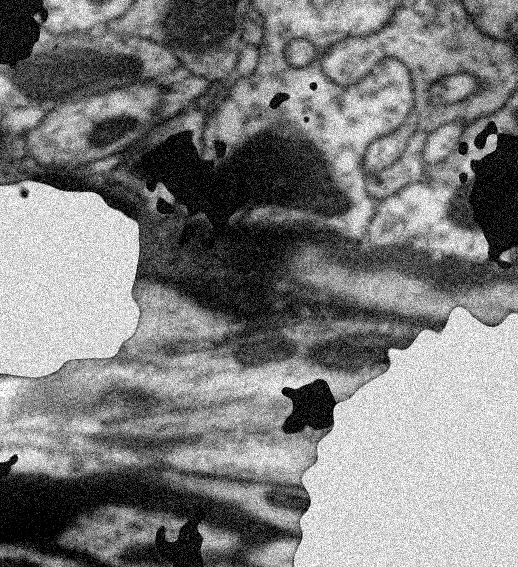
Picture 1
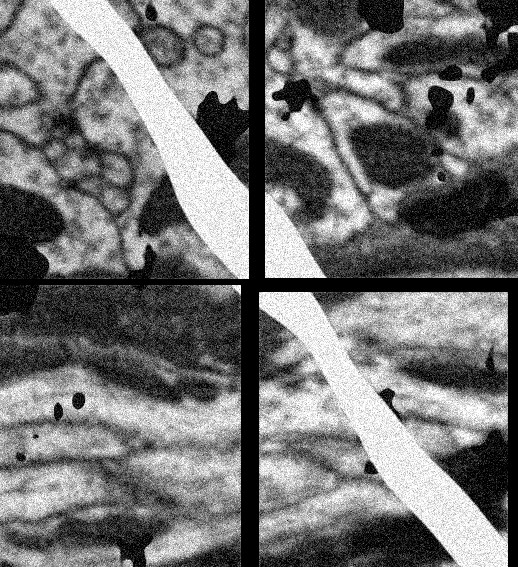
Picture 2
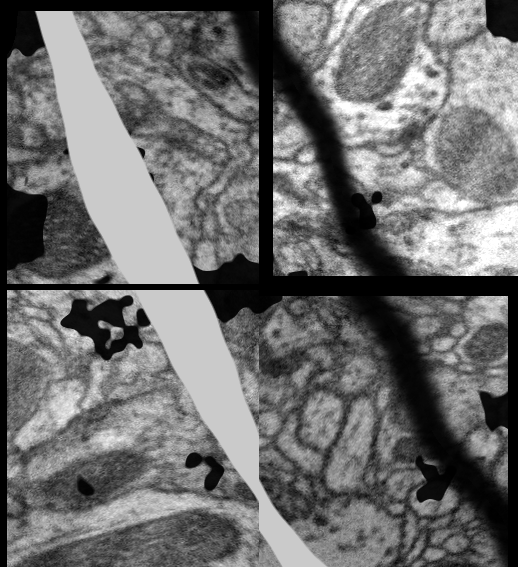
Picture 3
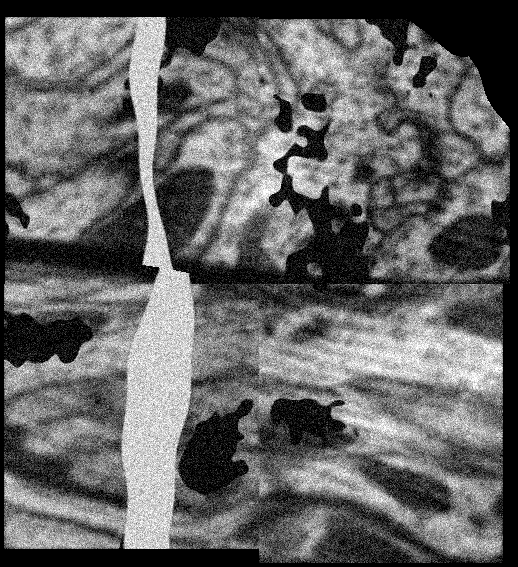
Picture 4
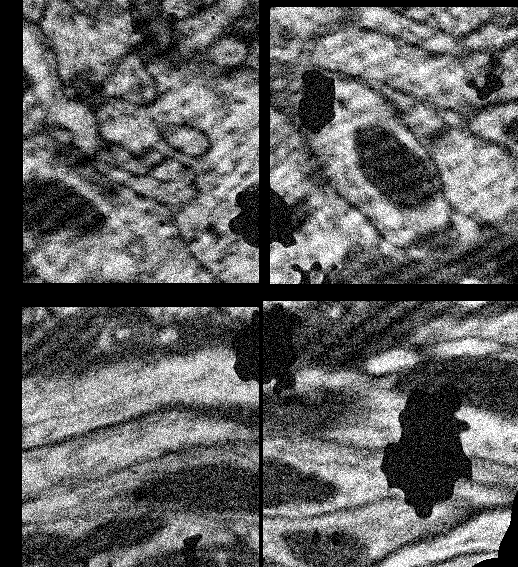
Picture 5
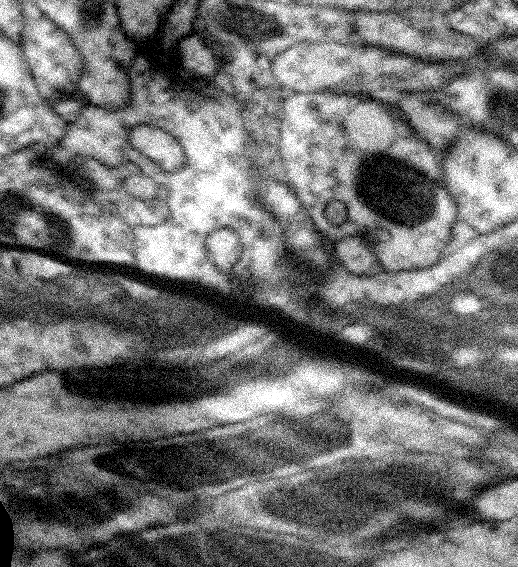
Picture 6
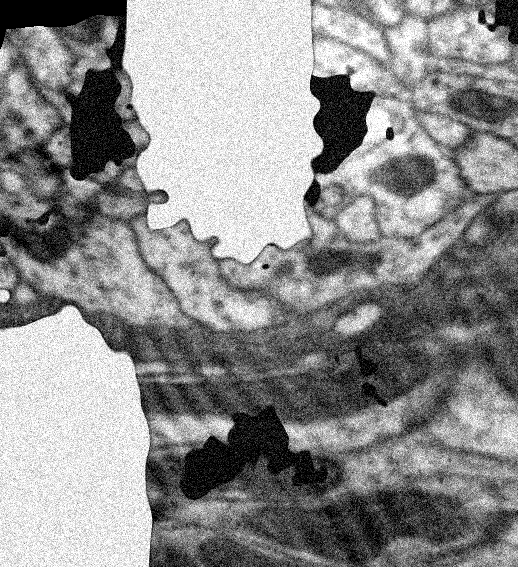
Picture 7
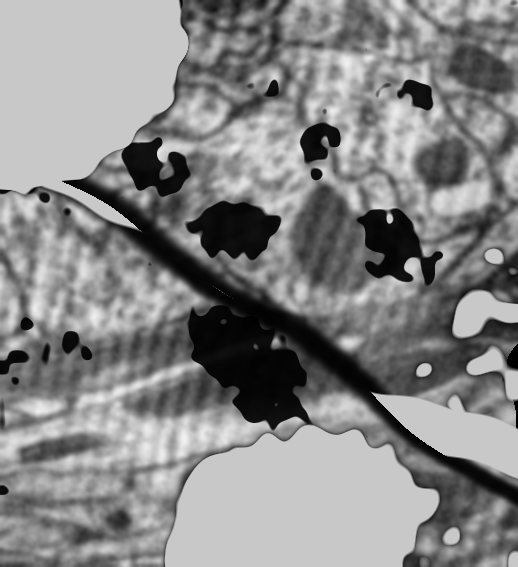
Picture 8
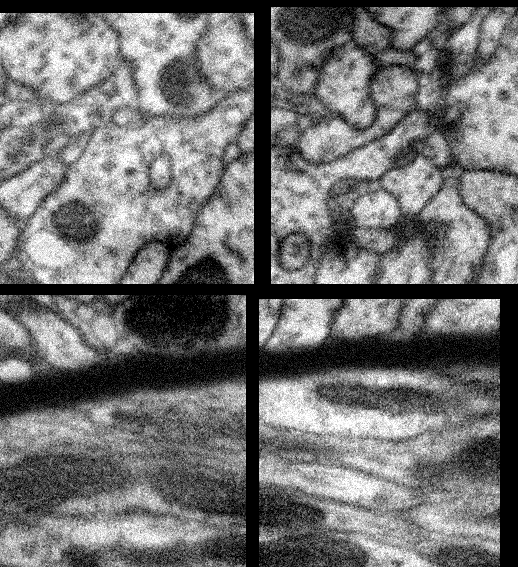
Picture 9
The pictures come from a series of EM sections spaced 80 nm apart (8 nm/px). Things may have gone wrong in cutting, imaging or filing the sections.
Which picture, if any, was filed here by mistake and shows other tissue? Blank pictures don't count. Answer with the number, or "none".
3

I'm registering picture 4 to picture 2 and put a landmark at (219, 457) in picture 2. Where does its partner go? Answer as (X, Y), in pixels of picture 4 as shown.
(259, 396)

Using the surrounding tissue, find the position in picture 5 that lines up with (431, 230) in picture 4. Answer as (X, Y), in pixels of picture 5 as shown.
(101, 194)

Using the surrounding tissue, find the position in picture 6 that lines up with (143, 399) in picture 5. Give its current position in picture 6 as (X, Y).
(116, 365)

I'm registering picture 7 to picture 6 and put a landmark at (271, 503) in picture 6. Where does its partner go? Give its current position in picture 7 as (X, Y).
(288, 531)

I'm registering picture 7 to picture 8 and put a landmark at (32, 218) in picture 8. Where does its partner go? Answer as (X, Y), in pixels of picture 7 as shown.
(16, 218)

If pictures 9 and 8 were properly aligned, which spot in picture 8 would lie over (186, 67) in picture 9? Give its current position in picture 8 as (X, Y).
(343, 8)

